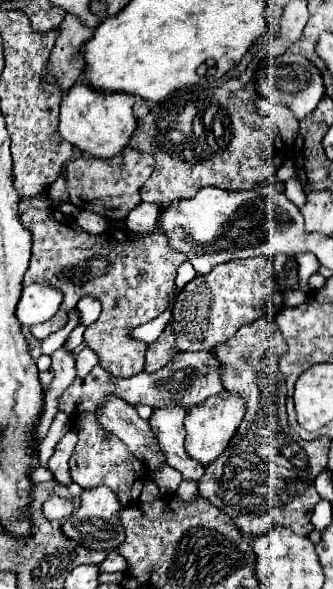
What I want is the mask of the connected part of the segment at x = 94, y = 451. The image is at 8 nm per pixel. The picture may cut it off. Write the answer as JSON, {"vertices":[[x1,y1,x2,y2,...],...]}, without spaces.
{"vertices":[[84,412,76,416,78,426,84,426,84,432,80,432,80,440,76,446,74,456,70,458,70,474,72,480,82,488,94,488,94,486,108,486,124,506,134,506,142,492,142,482,146,478,146,468,140,460,136,460,124,444,114,440,114,436,104,436,100,428,96,428,96,420,92,420,92,412]]}

